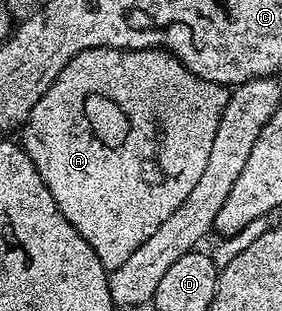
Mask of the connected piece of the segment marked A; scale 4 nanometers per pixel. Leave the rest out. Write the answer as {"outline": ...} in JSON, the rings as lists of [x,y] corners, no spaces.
{"outline":[[[165,49],[87,51],[73,57],[52,87],[44,91],[33,117],[20,130],[20,144],[52,191],[64,219],[96,251],[103,267],[112,271],[153,235],[196,187],[229,98],[227,86],[192,75]]]}

